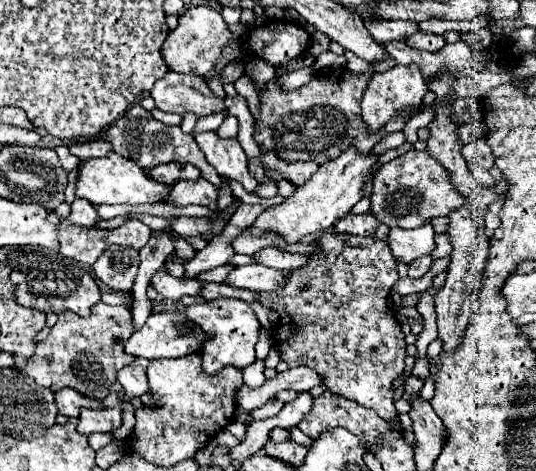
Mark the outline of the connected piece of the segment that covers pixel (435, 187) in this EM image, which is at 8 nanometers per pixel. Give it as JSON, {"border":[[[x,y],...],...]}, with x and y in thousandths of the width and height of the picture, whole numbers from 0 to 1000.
{"border":[[[761,321],[728,346],[713,350],[698,372],[690,452],[705,461],[724,482],[769,486],[799,473],[806,461],[836,456],[843,444],[866,435],[866,418],[843,397],[840,372],[817,342],[810,342],[795,321]]]}

